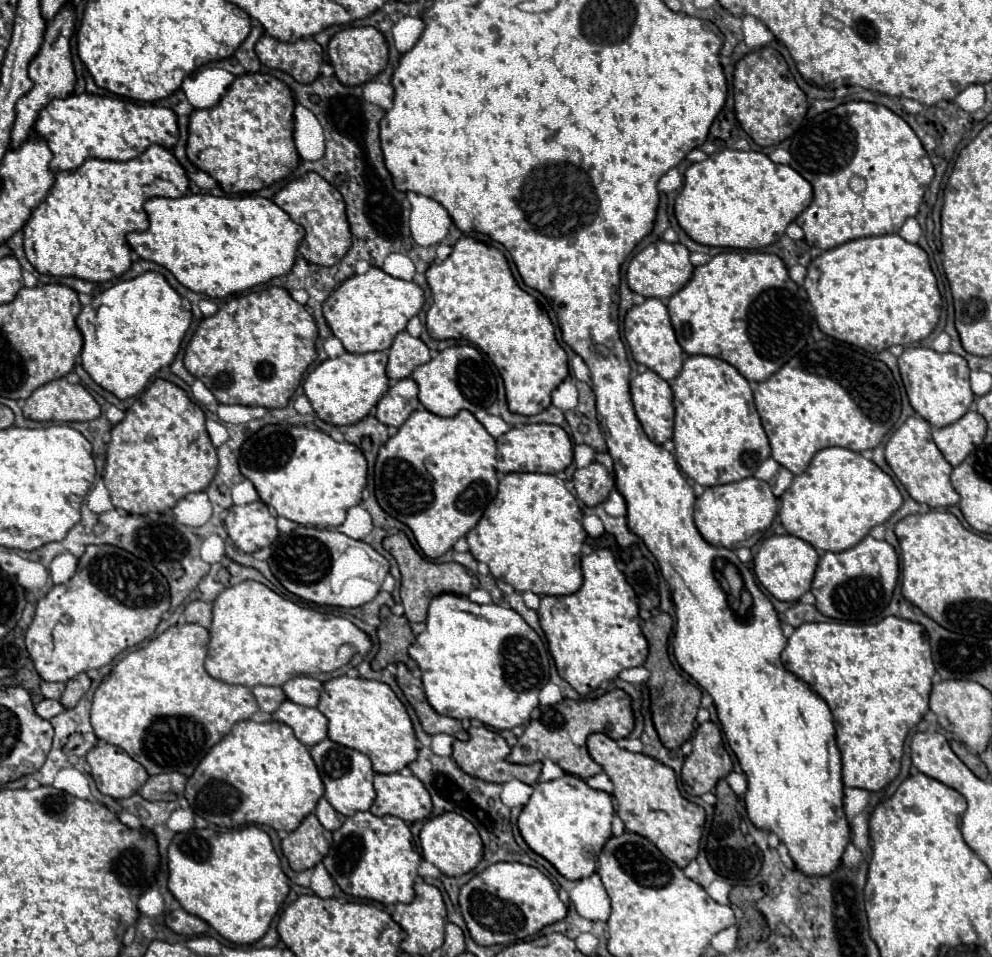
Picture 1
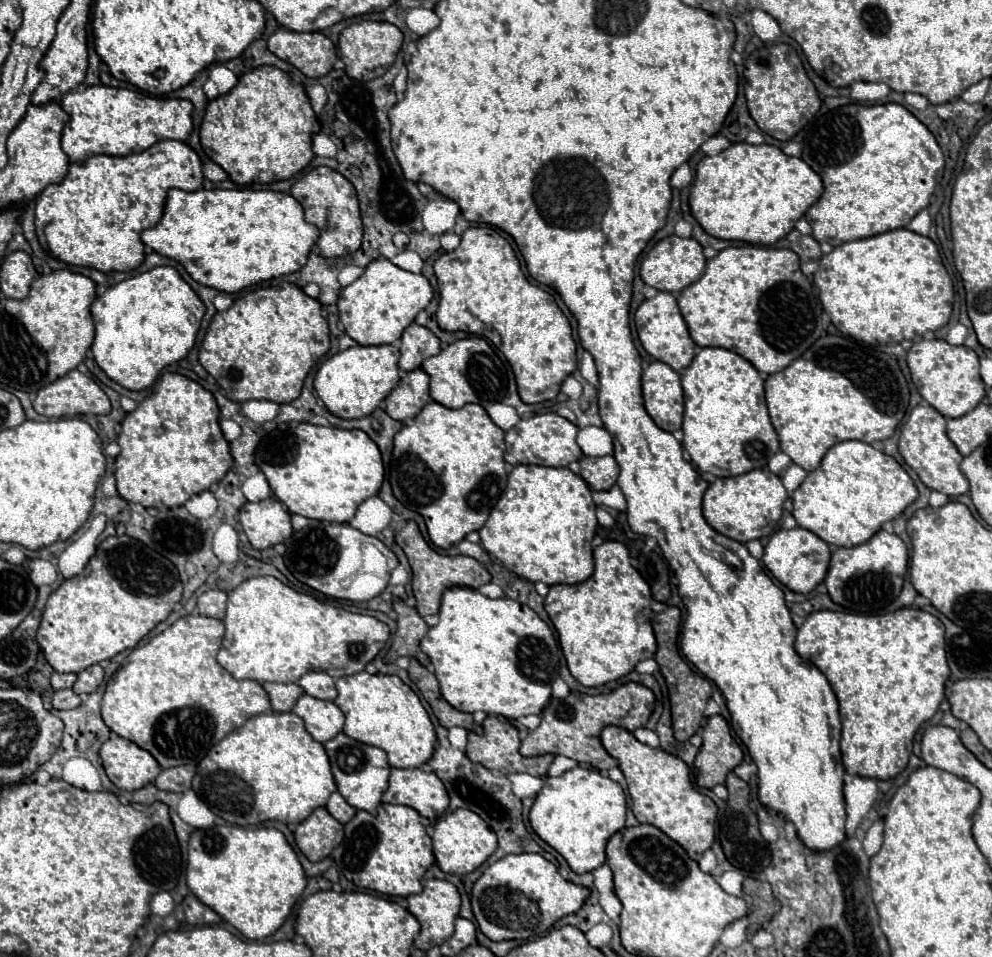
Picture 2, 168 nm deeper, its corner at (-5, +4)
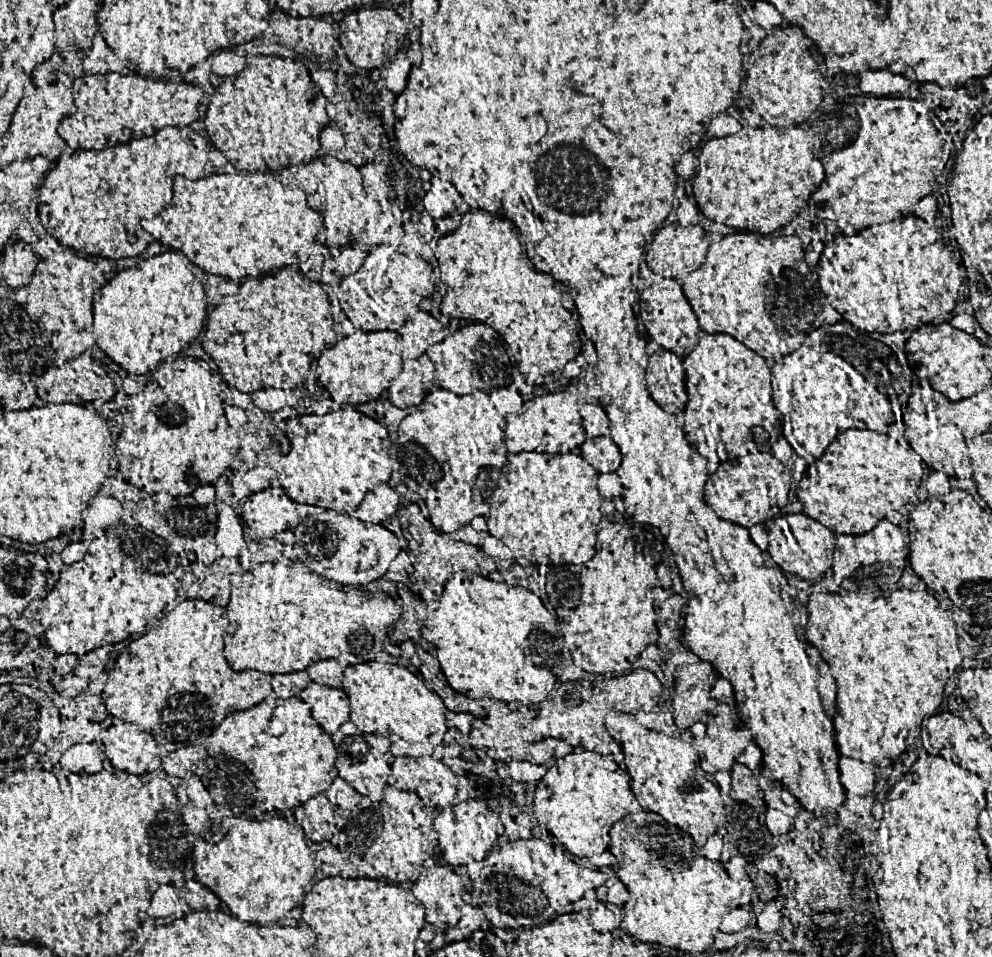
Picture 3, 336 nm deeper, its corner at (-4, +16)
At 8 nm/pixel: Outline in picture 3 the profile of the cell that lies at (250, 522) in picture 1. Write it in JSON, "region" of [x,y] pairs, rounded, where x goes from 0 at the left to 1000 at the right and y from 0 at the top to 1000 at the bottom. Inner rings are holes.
{"region":[[[283,508],[257,514],[245,527],[245,543],[259,556],[259,560],[275,562],[281,556],[297,552],[297,525]]]}

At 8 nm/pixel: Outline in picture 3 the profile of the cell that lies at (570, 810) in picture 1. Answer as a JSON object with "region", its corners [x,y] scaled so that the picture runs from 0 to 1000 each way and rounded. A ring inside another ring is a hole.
{"region":[[[590,784],[576,786],[557,796],[541,821],[539,848],[543,861],[564,876],[578,894],[590,897],[614,886],[614,867],[632,851],[636,836],[638,832],[632,805],[612,790]]]}

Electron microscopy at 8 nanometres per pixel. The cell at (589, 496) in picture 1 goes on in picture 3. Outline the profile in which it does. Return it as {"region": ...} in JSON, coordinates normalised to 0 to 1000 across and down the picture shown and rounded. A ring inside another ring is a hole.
{"region":[[[612,454],[592,458],[586,464],[586,476],[602,493],[618,493],[626,485],[626,472],[624,472],[622,464]]]}

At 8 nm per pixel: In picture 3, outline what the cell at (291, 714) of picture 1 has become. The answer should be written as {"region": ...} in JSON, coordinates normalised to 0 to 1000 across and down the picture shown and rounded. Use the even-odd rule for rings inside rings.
{"region":[[[314,713],[305,723],[305,731],[314,740],[320,757],[332,767],[352,752],[354,740],[352,729],[346,721]]]}

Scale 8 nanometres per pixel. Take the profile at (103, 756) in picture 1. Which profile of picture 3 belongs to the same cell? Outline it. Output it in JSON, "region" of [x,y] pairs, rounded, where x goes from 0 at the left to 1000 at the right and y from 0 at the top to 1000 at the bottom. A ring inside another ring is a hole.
{"region":[[[122,752],[106,765],[104,786],[118,805],[136,811],[160,803],[168,790],[168,784],[150,765]]]}

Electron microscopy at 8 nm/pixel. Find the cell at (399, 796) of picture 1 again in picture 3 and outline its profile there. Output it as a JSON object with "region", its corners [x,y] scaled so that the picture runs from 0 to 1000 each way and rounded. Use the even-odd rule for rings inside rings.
{"region":[[[434,790],[398,792],[392,819],[402,825],[416,825],[432,842],[453,842],[461,828],[457,807]]]}

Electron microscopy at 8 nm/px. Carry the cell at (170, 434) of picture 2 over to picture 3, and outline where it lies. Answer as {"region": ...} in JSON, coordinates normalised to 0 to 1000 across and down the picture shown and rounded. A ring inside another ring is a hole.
{"region":[[[168,376],[160,382],[154,391],[154,397],[148,401],[144,410],[132,414],[124,428],[124,454],[118,462],[120,472],[120,493],[122,497],[136,510],[158,516],[166,514],[170,518],[184,518],[195,516],[199,508],[217,504],[223,493],[233,485],[233,481],[243,472],[241,454],[227,443],[227,431],[222,411],[223,397],[220,393],[213,393],[207,385],[203,385],[195,376]],[[222,403],[222,404],[221,404]],[[170,420],[178,422],[180,426],[166,426]]]}

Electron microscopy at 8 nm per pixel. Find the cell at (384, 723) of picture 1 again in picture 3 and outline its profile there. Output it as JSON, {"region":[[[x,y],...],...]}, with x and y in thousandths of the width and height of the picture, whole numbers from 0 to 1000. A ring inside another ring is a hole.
{"region":[[[378,690],[350,696],[346,700],[346,721],[354,734],[354,754],[366,765],[392,771],[396,790],[422,792],[447,775],[447,767],[451,765],[447,734],[410,698]]]}

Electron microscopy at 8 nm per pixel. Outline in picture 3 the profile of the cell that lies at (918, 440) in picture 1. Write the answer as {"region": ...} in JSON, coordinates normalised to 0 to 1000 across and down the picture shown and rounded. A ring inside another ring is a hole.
{"region":[[[930,399],[916,416],[914,428],[910,433],[912,441],[912,458],[920,472],[928,476],[932,485],[936,485],[941,491],[953,493],[959,499],[979,499],[981,489],[973,476],[973,458],[971,451],[965,447],[965,443],[959,437],[959,418],[945,410],[936,399]]]}

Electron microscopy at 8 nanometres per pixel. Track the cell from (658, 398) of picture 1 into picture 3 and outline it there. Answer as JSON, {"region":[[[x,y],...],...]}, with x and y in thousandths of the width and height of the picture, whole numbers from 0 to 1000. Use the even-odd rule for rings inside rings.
{"region":[[[676,366],[658,368],[652,380],[652,405],[670,431],[689,431],[693,422],[689,376]]]}

